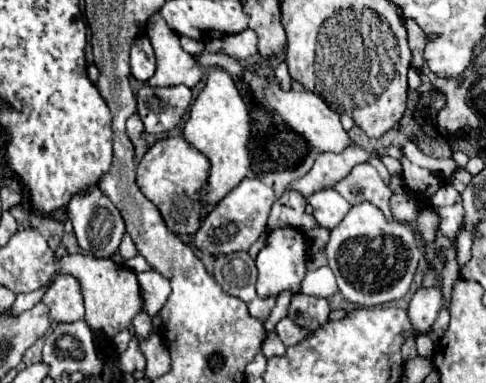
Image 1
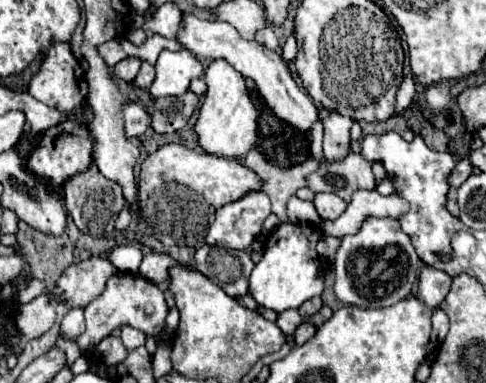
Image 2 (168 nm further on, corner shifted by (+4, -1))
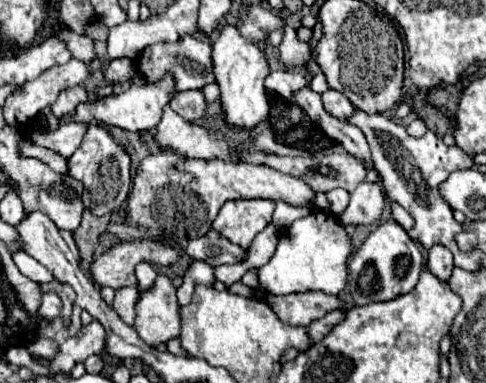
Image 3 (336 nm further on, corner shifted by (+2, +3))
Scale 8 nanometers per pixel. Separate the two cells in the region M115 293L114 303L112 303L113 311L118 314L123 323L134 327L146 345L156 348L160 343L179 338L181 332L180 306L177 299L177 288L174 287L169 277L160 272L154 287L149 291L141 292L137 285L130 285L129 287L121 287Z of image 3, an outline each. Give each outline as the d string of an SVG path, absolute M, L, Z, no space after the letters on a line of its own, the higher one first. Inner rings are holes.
M160 272L154 287L149 291L140 292L135 307L134 330L151 348L156 348L170 339L179 338L179 308L177 288L169 277Z
M130 285L129 287L121 287L116 290L114 303L112 309L122 319L123 323L128 326L133 326L136 318L136 304L140 298L139 287L137 285Z

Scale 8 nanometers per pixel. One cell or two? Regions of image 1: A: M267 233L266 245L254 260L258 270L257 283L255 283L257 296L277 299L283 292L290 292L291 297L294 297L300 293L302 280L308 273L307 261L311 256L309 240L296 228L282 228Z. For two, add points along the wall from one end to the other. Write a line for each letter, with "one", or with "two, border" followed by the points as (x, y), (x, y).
A: one

